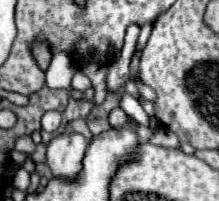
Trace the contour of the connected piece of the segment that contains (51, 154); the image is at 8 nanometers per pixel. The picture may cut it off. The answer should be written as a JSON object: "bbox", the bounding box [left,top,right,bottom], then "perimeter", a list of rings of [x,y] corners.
{"bbox":[46,133,88,179],"perimeter":[[[60,133],[46,145],[46,159],[54,175],[64,175],[72,179],[80,171],[88,143],[80,133]]]}

